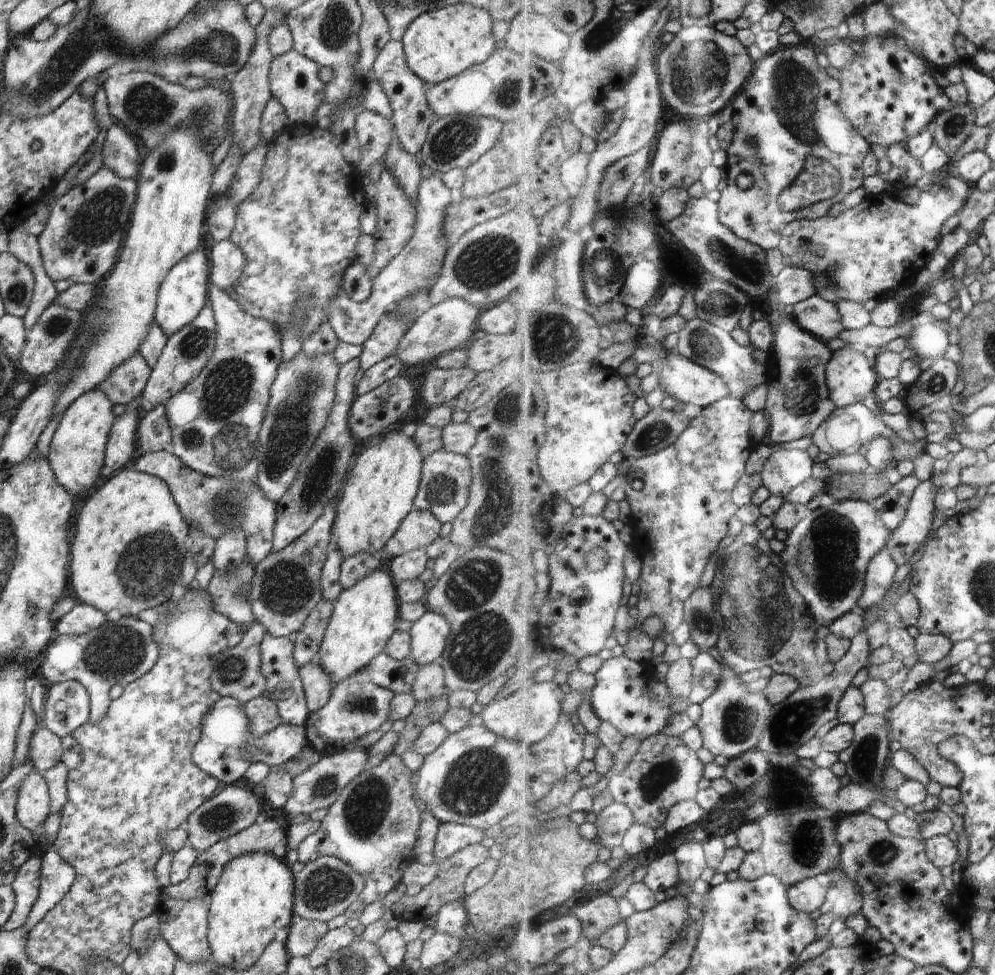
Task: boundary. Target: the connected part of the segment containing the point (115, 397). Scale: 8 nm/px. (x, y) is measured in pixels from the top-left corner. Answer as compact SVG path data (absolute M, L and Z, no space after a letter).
M134 352L134 356L112 368L112 372L100 384L96 384L94 389L102 392L112 405L124 406L136 396L141 396L150 374L151 369L144 356L140 352Z

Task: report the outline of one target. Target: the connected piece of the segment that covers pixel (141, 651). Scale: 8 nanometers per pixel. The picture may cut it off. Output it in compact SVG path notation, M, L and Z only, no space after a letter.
M122 616L117 622L104 622L85 634L59 635L45 649L42 674L50 684L76 680L88 692L91 700L89 722L98 724L109 712L110 690L115 685L126 687L149 672L158 661L159 645L153 638L152 626L134 616Z

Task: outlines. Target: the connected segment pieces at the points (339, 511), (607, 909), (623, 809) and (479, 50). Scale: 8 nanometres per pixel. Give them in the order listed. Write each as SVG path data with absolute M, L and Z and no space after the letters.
M390 429L379 444L368 446L356 458L356 464L348 473L343 492L336 502L336 518L331 533L336 548L340 550L340 554L344 558L354 556L358 552L366 552L366 554L374 554L375 556L384 553L386 542L394 537L402 520L414 509L413 502L422 478L423 462L424 456L418 450L418 444L413 437L406 436L402 429Z
M600 896L592 902L588 902L586 906L576 910L580 916L580 920L584 922L586 928L586 936L596 944L598 938L610 930L614 924L622 922L622 912L618 908L618 900L614 896Z
M610 804L598 818L598 828L600 828L600 838L608 848L616 848L624 844L626 832L634 824L634 814L628 806L624 804Z
M457 3L418 16L408 26L401 42L410 71L424 82L436 84L488 60L500 46L492 30L493 21L487 9Z

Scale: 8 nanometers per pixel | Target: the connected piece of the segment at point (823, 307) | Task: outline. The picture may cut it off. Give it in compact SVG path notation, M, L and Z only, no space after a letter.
M822 296L800 302L796 306L796 320L802 324L802 328L814 332L816 336L822 336L824 340L840 338L840 334L846 330L840 308Z

